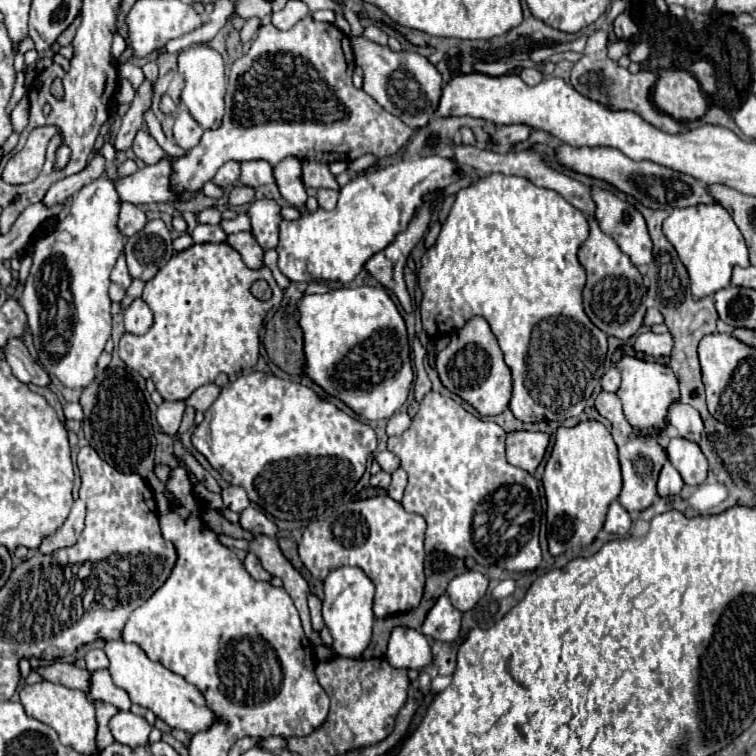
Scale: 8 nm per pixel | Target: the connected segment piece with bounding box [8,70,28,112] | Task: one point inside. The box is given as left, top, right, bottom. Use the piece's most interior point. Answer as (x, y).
(20, 91)

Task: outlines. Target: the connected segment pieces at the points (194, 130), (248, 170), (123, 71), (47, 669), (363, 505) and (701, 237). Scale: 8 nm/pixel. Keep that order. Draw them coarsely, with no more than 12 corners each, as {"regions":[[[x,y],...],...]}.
{"regions":[[[180,108],[174,122],[174,142],[190,150],[198,144],[202,126]],[[266,160],[242,162],[240,182],[260,186],[274,182]],[[128,60],[118,68],[122,78],[134,88],[142,84],[144,72],[136,62]],[[68,662],[34,668],[44,680],[86,692],[88,670]],[[390,496],[310,522],[300,560],[376,586],[376,618],[424,592],[426,520]],[[720,204],[674,208],[664,234],[694,300],[726,288],[748,246]]]}

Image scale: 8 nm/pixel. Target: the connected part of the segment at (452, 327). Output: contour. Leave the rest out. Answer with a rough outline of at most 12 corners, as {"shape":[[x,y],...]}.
{"shape":[[526,178],[456,194],[422,328],[482,316],[520,422],[580,416],[606,334],[584,212]]}

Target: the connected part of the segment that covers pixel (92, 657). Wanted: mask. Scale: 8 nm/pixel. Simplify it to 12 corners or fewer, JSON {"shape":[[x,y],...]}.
{"shape":[[102,650],[86,652],[88,670],[108,668],[108,658]]}

